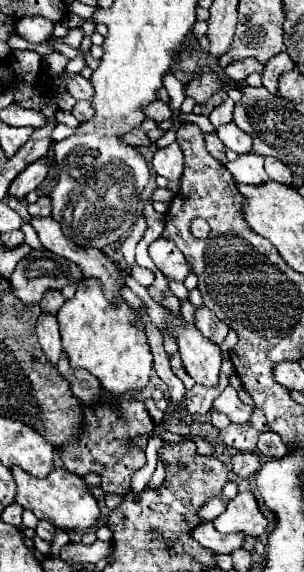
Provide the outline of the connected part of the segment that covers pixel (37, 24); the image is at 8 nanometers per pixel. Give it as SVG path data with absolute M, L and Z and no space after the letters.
M23 17L17 21L17 31L23 33L25 41L41 43L53 37L53 23L45 17Z

